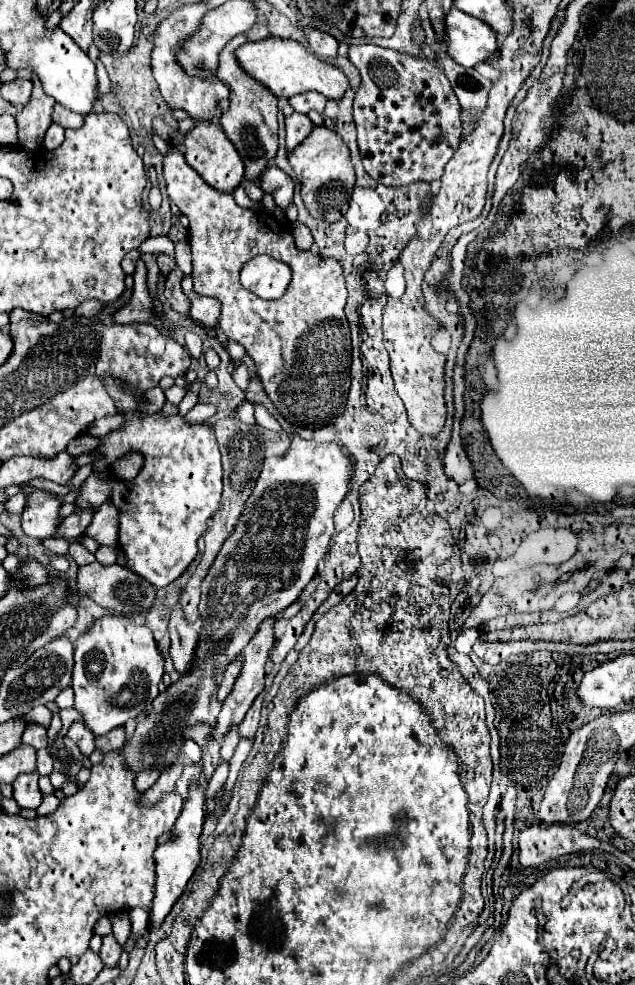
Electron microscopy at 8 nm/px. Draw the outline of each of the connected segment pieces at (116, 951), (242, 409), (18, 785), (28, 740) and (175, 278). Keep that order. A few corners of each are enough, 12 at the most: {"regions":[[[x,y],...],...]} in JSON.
{"regions":[[[112,934],[102,938],[100,958],[116,966],[122,946]],[[247,401],[238,407],[237,415],[245,424],[256,424],[253,407]],[[38,772],[22,774],[14,800],[22,808],[38,808],[42,792]],[[28,724],[22,744],[36,750],[48,746],[46,728],[40,724]],[[182,270],[166,276],[164,296],[174,312],[188,316],[190,300],[180,288]]]}

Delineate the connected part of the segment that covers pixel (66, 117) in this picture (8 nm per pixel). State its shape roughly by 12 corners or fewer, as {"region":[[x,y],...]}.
{"region":[[54,106],[52,118],[64,128],[80,128],[82,114]]}

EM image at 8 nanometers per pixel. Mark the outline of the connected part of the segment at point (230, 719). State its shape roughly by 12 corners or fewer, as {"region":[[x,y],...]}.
{"region":[[274,620],[244,648],[242,672],[212,728],[224,736],[264,690]]}

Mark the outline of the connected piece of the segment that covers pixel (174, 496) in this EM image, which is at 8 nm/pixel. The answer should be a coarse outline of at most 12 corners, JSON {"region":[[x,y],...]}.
{"region":[[102,380],[124,426],[98,438],[126,568],[164,588],[218,510],[208,424],[142,416],[142,392]]}

